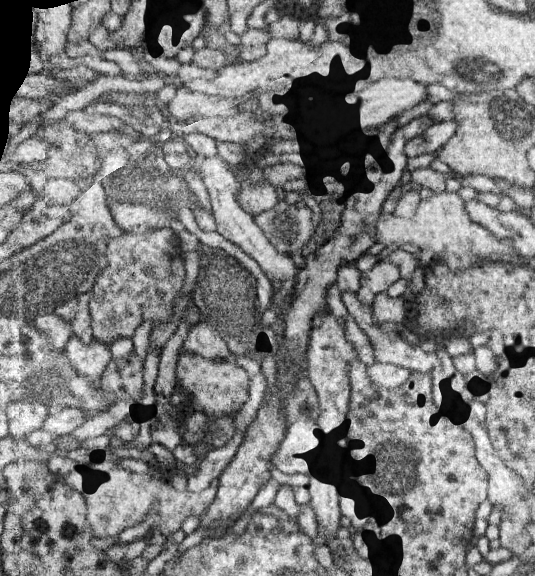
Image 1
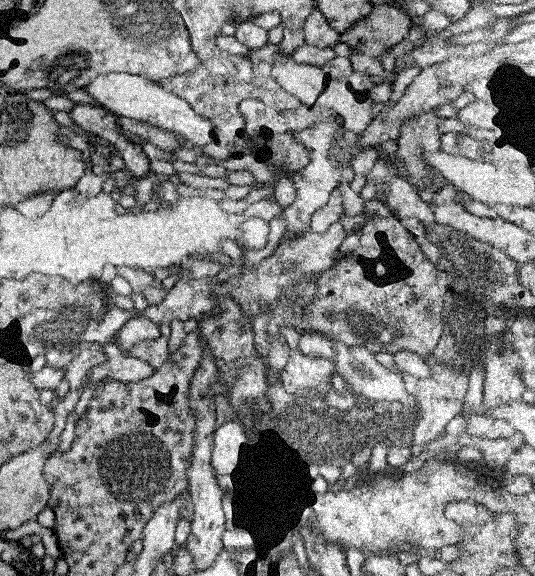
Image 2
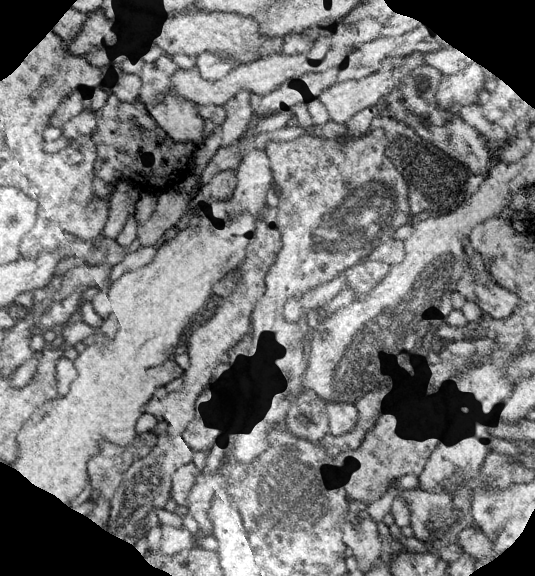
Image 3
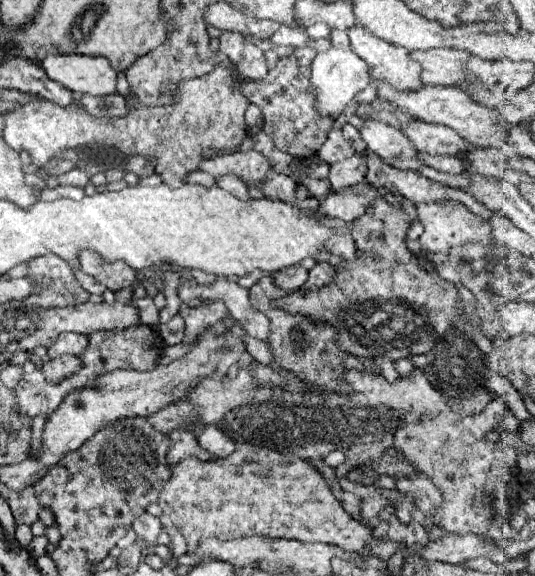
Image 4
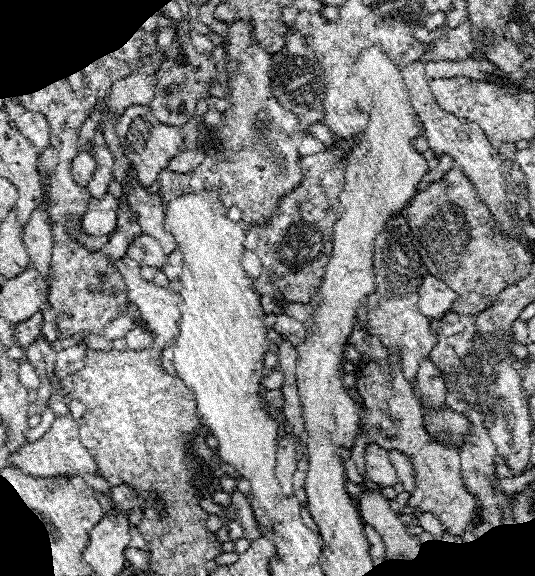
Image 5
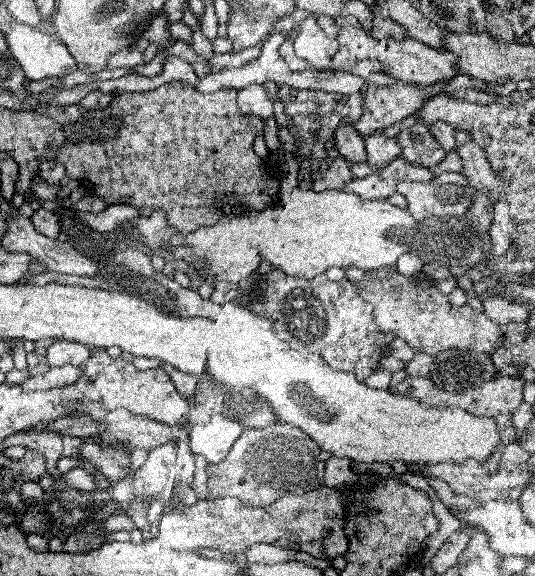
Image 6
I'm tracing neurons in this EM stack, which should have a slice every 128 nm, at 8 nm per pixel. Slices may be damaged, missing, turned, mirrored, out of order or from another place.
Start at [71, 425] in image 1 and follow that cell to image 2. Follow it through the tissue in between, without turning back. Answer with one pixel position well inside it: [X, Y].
[489, 428]

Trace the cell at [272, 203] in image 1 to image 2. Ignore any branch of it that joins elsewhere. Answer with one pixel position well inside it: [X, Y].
[79, 235]

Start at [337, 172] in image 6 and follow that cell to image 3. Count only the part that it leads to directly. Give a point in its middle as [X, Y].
[239, 113]

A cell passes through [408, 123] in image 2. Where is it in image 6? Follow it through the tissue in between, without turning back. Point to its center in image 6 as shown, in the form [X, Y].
[354, 44]

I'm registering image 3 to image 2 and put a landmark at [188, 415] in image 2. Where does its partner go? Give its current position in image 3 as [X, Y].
[290, 421]

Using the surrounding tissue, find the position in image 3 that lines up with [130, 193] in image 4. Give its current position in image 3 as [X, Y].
[110, 337]

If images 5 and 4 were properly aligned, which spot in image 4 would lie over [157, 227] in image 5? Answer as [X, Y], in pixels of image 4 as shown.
[357, 199]

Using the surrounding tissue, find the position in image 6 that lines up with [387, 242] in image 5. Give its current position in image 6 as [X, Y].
[283, 403]

